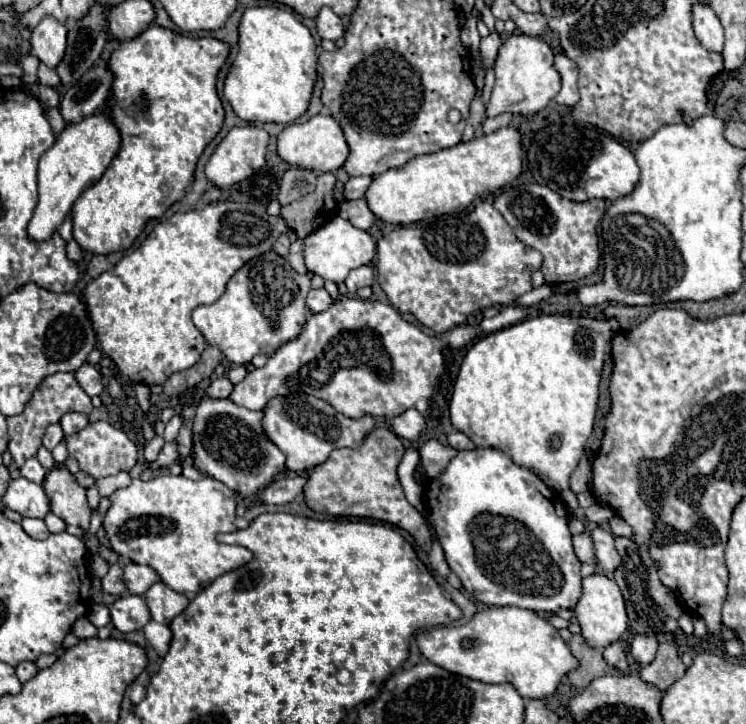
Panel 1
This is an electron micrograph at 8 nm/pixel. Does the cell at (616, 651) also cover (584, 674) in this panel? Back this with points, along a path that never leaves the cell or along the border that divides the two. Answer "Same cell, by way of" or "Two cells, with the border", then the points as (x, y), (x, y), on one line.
Two cells, with the border (603, 650), (603, 659), (605, 660), (605, 663), (607, 663), (609, 667), (616, 669), (615, 673)

